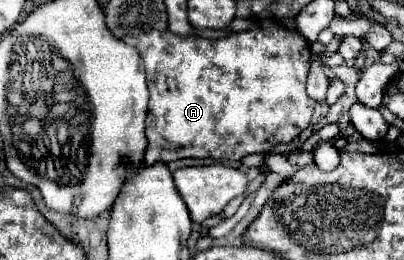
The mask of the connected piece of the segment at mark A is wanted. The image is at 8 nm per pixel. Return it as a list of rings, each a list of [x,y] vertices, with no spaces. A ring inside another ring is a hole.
[[[256,20],[250,30],[236,32],[218,40],[196,36],[178,36],[170,30],[150,30],[138,36],[126,36],[126,42],[136,46],[142,54],[150,104],[146,118],[148,150],[144,162],[172,162],[180,158],[216,158],[242,160],[248,154],[266,154],[276,144],[292,142],[304,128],[308,128],[316,100],[306,94],[306,76],[310,68],[310,42],[288,30],[280,20]]]

